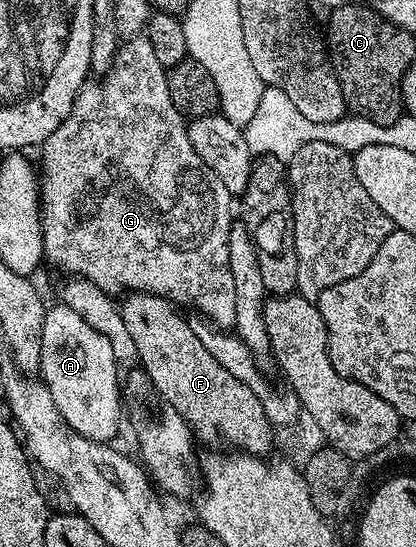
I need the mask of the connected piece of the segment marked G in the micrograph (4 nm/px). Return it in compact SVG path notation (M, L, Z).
M144 35L134 36L126 39L120 45L113 59L113 65L104 77L102 84L93 84L87 82L79 90L79 94L75 98L75 102L71 106L69 116L63 118L61 125L46 138L44 144L40 145L41 164L39 160L39 168L45 173L39 176L39 191L41 194L41 233L43 234L43 250L45 251L44 259L49 260L61 272L70 272L68 275L73 278L90 280L95 282L95 286L99 286L99 290L103 290L107 294L120 294L131 292L152 292L155 296L163 296L166 300L172 300L178 305L194 304L198 308L200 315L208 320L210 324L221 330L232 329L235 325L235 285L231 278L231 266L227 254L227 234L231 234L231 226L235 223L235 196L234 193L227 190L227 186L223 186L223 182L219 182L219 174L215 174L215 170L211 170L211 166L207 166L207 162L203 162L203 158L199 158L199 154L195 154L195 146L191 146L191 138L187 127L186 117L182 116L181 111L175 106L175 102L171 102L171 94L167 90L167 70L159 62L159 58L155 58L155 50L151 47L151 42L145 39Z

